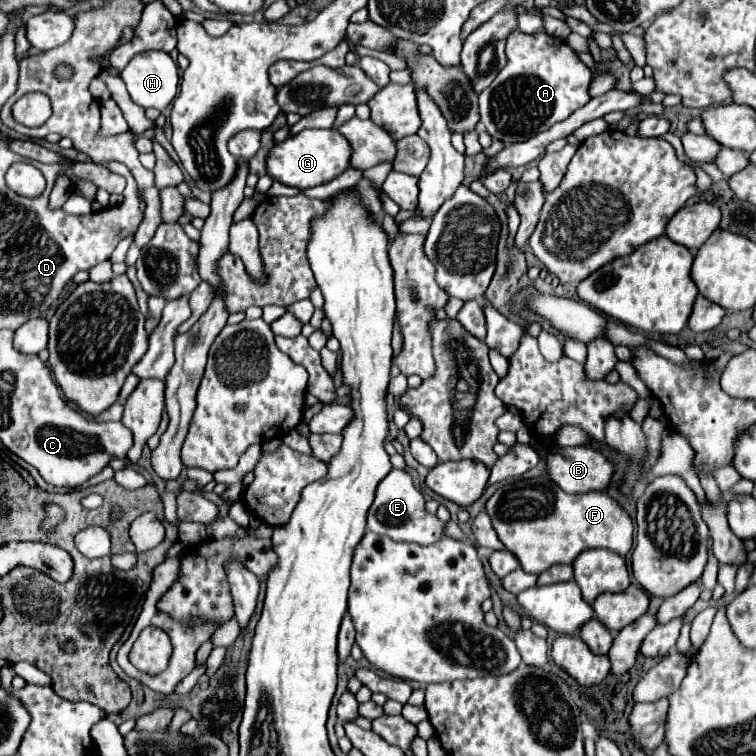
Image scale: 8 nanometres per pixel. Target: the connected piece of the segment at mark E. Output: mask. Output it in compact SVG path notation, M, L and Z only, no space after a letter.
M391 470L383 482L377 486L375 500L369 508L367 528L375 534L385 534L393 540L417 542L417 544L435 544L445 538L447 522L441 522L435 514L429 514L425 509L426 500L423 494L413 486L411 474L405 470Z

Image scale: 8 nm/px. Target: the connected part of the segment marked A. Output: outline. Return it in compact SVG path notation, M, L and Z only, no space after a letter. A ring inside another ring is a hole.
M515 30L507 38L507 64L505 64L505 68L501 68L501 72L491 82L491 86L485 88L479 96L481 124L485 126L485 130L491 138L503 140L505 144L527 140L533 134L539 134L541 130L549 130L549 126L561 122L561 118L567 118L569 114L573 114L573 110L585 106L585 102L589 102L589 96L587 96L589 82L591 82L589 68L577 58L575 50L565 40L553 38L545 32L527 36L519 30Z

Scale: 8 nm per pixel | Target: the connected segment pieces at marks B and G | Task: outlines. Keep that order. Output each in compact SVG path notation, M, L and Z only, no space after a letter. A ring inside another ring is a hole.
M585 446L549 452L547 470L549 478L571 494L605 490L615 474L615 466L601 452Z
M303 130L297 136L291 136L279 144L275 144L267 156L267 172L273 180L279 180L287 186L295 186L299 190L307 190L319 184L333 180L349 168L353 148L341 132L329 130Z

